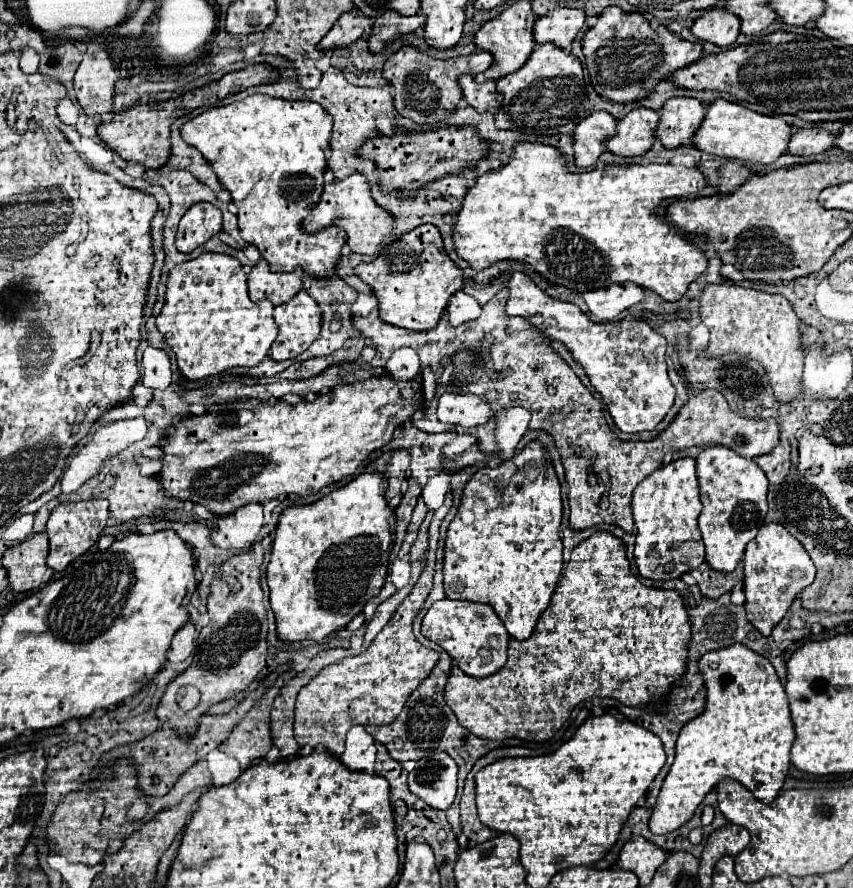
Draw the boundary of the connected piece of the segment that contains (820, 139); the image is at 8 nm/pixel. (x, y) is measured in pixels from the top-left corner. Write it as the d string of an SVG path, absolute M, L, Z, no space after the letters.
M801 128L789 140L789 152L797 156L811 156L821 154L835 146L837 134L825 128Z

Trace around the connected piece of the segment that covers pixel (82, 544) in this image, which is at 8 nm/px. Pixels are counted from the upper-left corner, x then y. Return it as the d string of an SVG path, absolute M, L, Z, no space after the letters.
M81 500L59 504L47 520L47 536L49 536L47 566L61 572L79 554L87 552L99 540L103 528L107 526L107 506L109 506L107 500Z

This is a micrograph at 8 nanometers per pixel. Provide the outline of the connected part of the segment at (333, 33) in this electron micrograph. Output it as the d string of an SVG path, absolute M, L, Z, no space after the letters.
M345 12L335 22L335 26L327 32L327 36L319 42L319 50L347 46L347 44L355 42L357 38L369 38L371 28L373 28L371 18L357 14L357 12Z

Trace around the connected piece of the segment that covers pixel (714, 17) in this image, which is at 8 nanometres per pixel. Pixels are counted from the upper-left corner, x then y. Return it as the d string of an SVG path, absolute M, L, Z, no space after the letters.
M711 8L695 20L691 32L703 42L731 46L741 34L741 20L725 8Z

